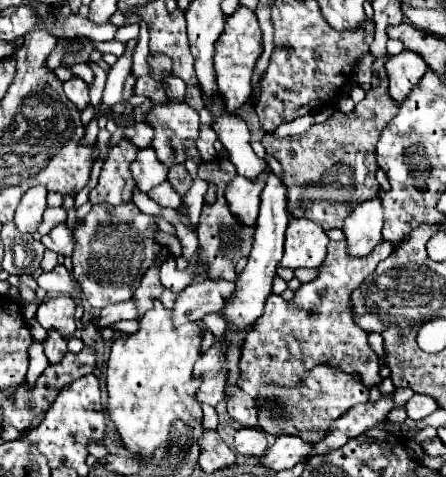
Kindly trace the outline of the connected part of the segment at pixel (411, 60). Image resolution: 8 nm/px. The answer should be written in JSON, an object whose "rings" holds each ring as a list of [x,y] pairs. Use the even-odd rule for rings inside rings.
{"rings":[[[402,51],[400,55],[392,55],[386,63],[388,81],[390,81],[390,97],[400,107],[404,99],[408,97],[408,91],[420,83],[424,73],[428,71],[428,65],[424,59],[420,59],[414,51]]]}

